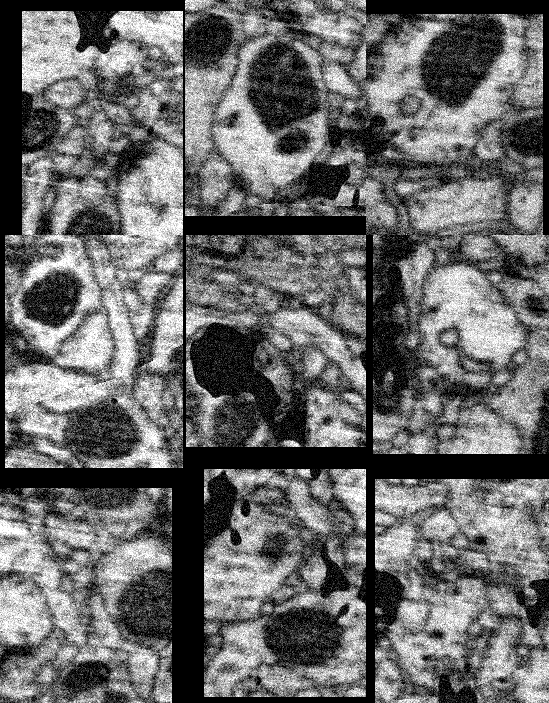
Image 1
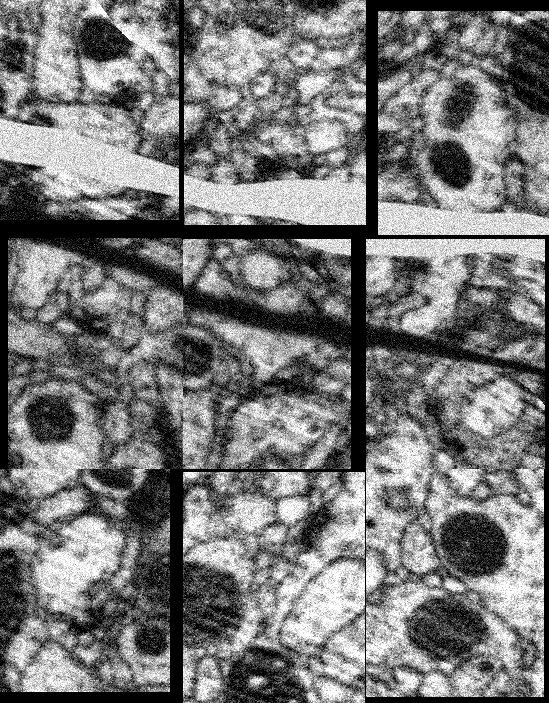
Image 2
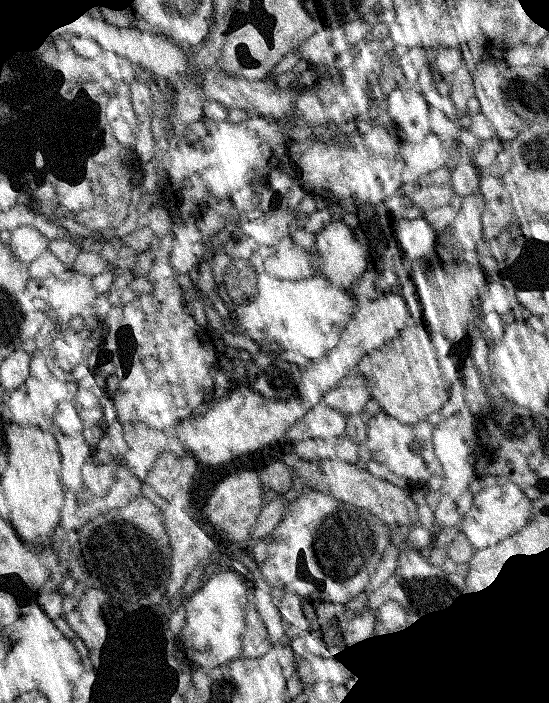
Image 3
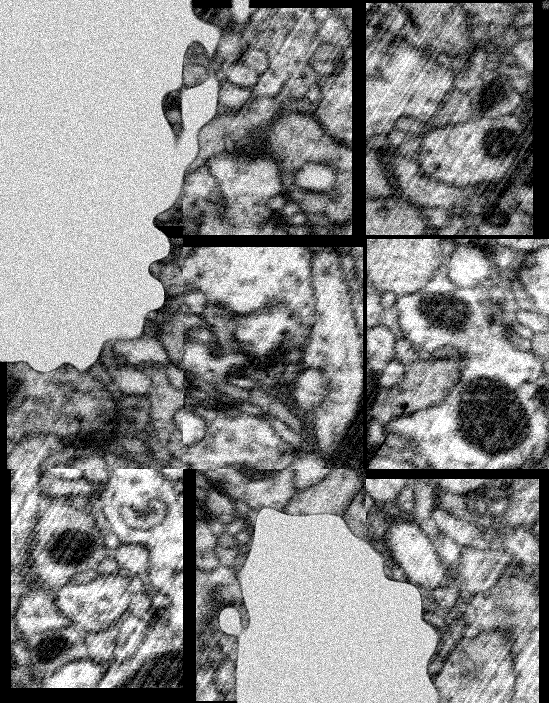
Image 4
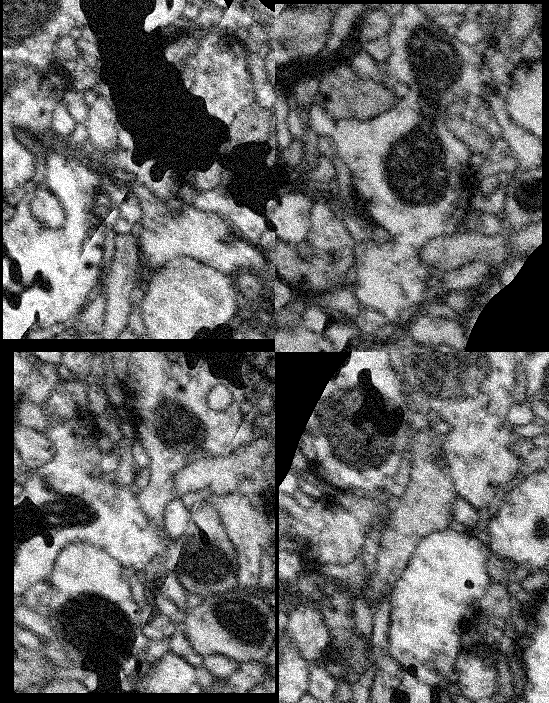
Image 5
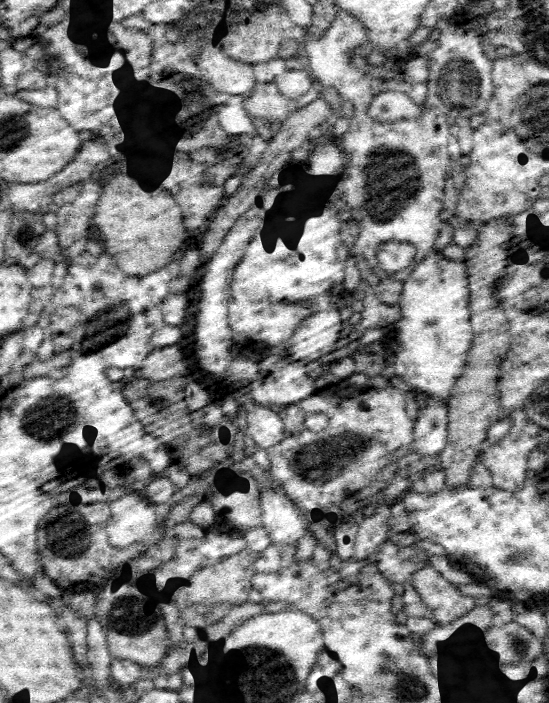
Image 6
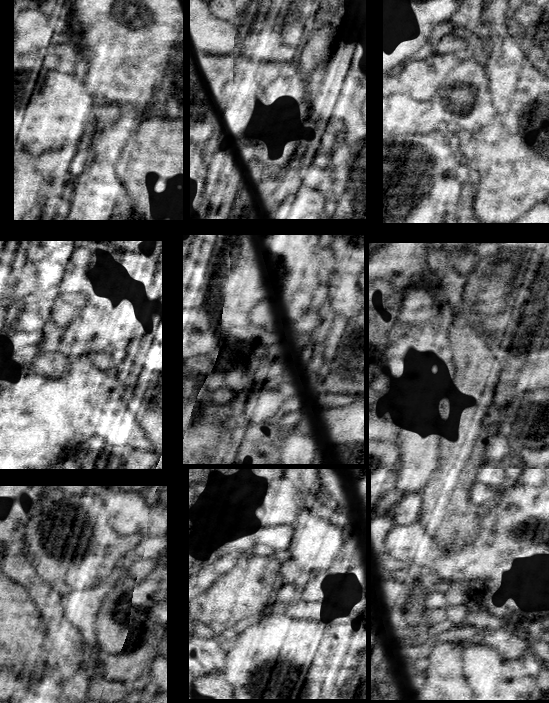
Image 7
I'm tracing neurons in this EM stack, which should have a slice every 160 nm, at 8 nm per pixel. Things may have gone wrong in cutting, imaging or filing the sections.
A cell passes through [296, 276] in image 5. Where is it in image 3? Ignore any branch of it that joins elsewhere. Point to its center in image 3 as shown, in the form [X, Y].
[266, 606]

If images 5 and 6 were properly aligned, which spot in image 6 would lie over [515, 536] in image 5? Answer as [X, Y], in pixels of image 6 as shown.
[405, 220]

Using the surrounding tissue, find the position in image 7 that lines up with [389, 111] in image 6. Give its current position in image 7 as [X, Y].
[392, 116]

